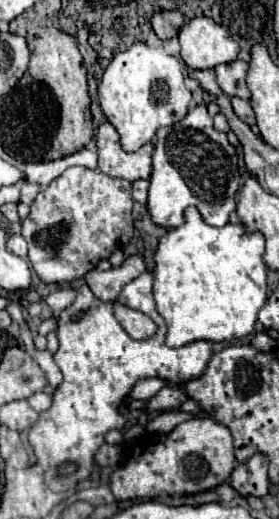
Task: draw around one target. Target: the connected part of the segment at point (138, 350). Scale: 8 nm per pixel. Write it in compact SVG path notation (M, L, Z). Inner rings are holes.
M142 272L138 278L128 282L118 294L118 302L140 310L150 316L158 330L152 338L134 340L114 318L112 302L102 302L92 294L88 284L82 284L76 300L62 310L58 316L58 352L54 362L64 374L62 384L54 390L54 400L50 410L42 412L36 424L28 430L28 442L38 464L44 468L46 484L54 492L64 492L74 488L80 480L86 480L94 468L94 454L104 444L108 430L124 428L124 416L118 412L124 398L132 392L134 384L142 378L162 378L168 382L188 382L200 376L212 356L210 342L190 342L180 348L168 348L164 344L166 324L164 318L156 312L152 298L152 272ZM72 316L78 316L74 322ZM64 462L76 462L76 474L68 478L56 478L56 468Z

